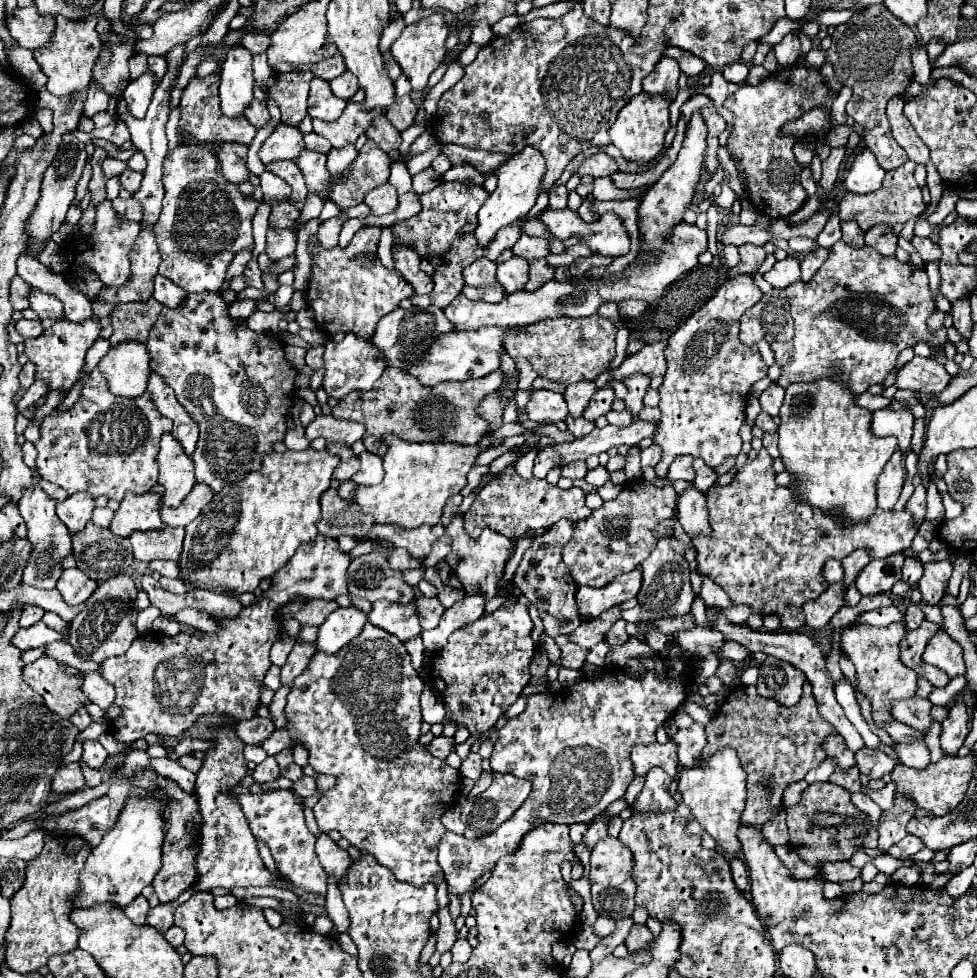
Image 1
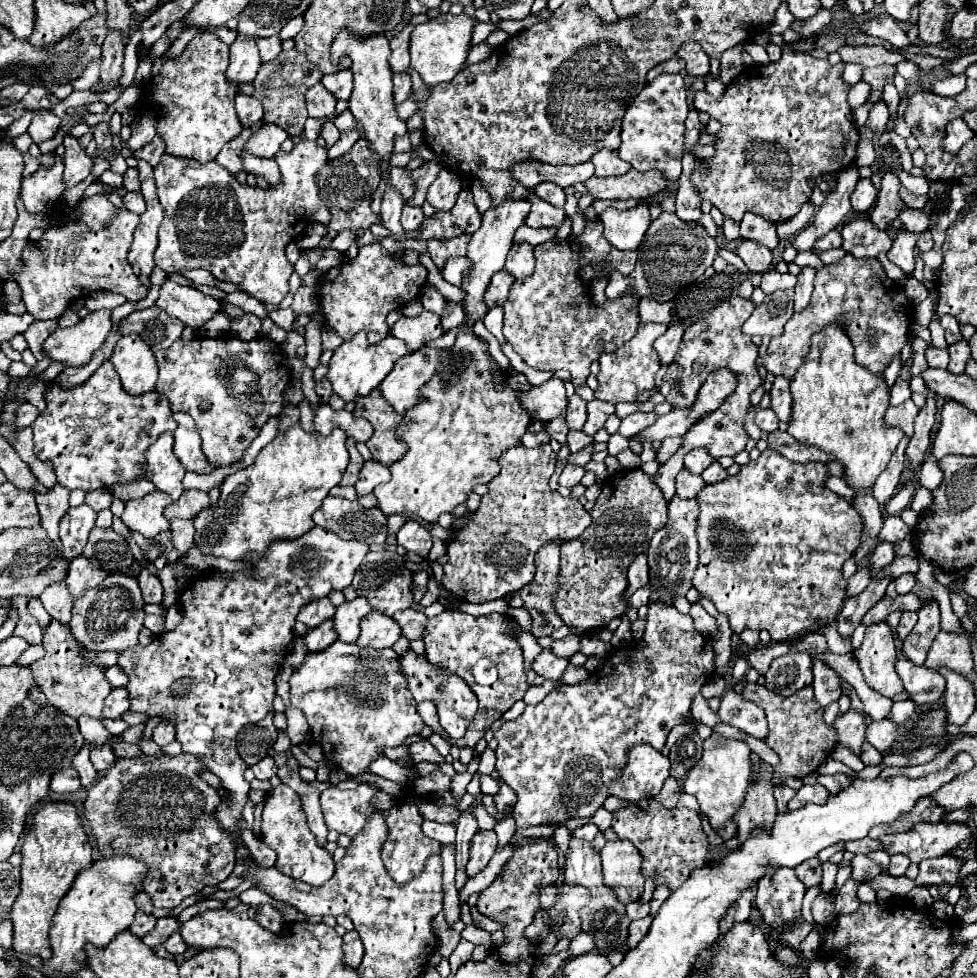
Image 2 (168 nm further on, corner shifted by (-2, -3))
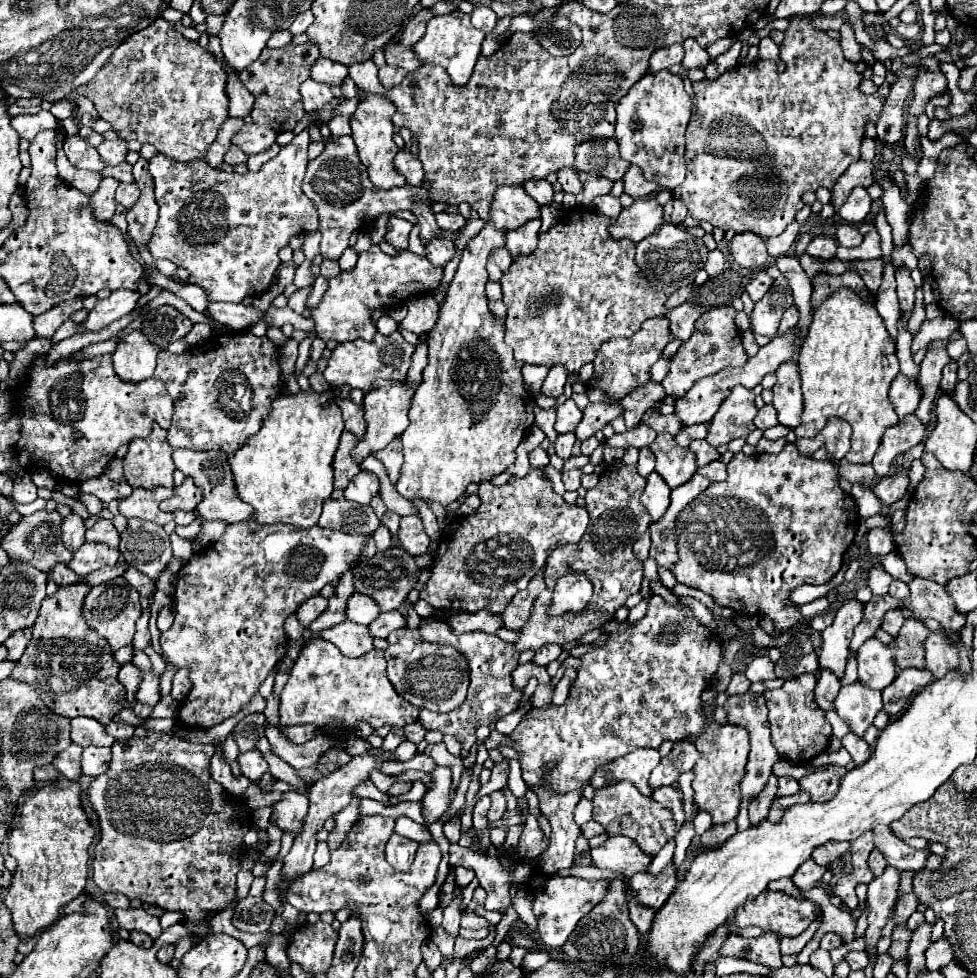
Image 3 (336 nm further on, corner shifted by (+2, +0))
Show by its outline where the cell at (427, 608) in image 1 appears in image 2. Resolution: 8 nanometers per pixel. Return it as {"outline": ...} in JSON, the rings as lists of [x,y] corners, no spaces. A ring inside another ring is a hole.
{"outline":[[[416,609],[398,611],[398,615],[394,615],[394,619],[404,629],[404,637],[408,637],[408,639],[424,639],[426,637],[428,617],[422,611],[416,611]]]}

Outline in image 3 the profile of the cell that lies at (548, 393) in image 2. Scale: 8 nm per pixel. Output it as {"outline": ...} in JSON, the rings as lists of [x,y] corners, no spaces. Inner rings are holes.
{"outline":[[[558,364],[558,366],[552,366],[550,372],[548,372],[548,378],[542,386],[542,394],[548,394],[548,396],[562,396],[564,392],[564,384],[566,384],[566,378],[568,378],[568,370],[566,366]]]}

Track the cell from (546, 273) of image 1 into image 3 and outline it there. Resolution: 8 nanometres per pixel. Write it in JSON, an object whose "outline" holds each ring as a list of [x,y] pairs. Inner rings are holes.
{"outline":[[[570,208],[570,210],[564,212],[562,218],[560,218],[548,232],[542,232],[542,234],[540,234],[538,248],[536,248],[532,254],[528,254],[528,256],[518,256],[518,258],[512,260],[510,268],[502,274],[500,286],[502,286],[502,302],[504,302],[506,308],[508,308],[508,316],[506,316],[506,344],[514,350],[516,360],[520,360],[520,362],[524,362],[524,364],[544,364],[544,366],[548,366],[548,368],[550,368],[550,366],[556,366],[556,364],[566,364],[566,368],[576,374],[584,364],[588,364],[588,362],[594,360],[594,356],[596,356],[596,352],[598,352],[598,348],[600,348],[602,342],[606,342],[606,340],[610,340],[610,338],[616,338],[616,336],[626,336],[626,338],[628,338],[628,336],[636,334],[636,332],[640,330],[642,322],[646,322],[648,318],[666,314],[666,312],[670,312],[670,310],[666,308],[668,296],[666,296],[664,292],[654,290],[654,288],[646,282],[646,278],[644,278],[644,274],[640,272],[640,268],[636,266],[636,262],[634,262],[636,244],[634,244],[630,238],[616,240],[616,238],[610,236],[608,228],[616,222],[616,218],[602,216],[602,214],[598,214],[596,210],[592,210],[592,208]]]}

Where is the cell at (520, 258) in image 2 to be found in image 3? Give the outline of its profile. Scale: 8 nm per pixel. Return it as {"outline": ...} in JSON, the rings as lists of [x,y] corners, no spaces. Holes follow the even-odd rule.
{"outline":[[[528,220],[524,226],[506,232],[506,248],[510,250],[512,256],[524,256],[532,252],[538,244],[538,230],[540,230],[540,220]]]}

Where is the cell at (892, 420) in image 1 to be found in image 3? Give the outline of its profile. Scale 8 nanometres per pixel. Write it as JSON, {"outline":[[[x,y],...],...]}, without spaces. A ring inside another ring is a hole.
{"outline":[[[898,374],[894,378],[890,386],[890,400],[900,418],[914,412],[920,404],[920,398],[922,398],[922,388],[916,378],[908,378],[904,374]]]}

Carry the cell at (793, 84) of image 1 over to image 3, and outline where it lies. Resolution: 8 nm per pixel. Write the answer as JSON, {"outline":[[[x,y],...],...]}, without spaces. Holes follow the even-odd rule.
{"outline":[[[792,18],[786,32],[784,32],[784,42],[780,44],[780,62],[784,64],[784,70],[778,70],[776,62],[770,60],[754,60],[750,64],[738,64],[736,68],[720,74],[716,80],[704,78],[700,82],[694,82],[694,102],[696,102],[696,116],[690,120],[688,124],[688,132],[686,132],[686,180],[682,186],[672,190],[672,196],[682,200],[688,208],[688,214],[698,220],[698,222],[710,222],[714,228],[722,228],[726,230],[734,230],[734,232],[754,232],[762,238],[770,238],[770,236],[780,236],[786,226],[794,220],[796,212],[804,206],[802,204],[802,194],[808,190],[818,190],[820,186],[832,190],[836,180],[846,172],[846,168],[852,162],[860,160],[860,144],[864,140],[864,128],[866,124],[876,124],[880,120],[880,114],[884,110],[884,98],[876,92],[876,94],[864,94],[860,92],[860,82],[864,80],[862,74],[856,72],[856,66],[852,62],[848,62],[840,50],[840,42],[832,40],[826,32],[816,30],[812,26],[810,18]]]}

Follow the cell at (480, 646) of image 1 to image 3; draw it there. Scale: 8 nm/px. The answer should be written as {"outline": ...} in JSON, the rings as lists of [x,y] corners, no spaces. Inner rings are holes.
{"outline":[[[424,618],[420,624],[420,634],[422,638],[438,644],[450,644],[464,652],[464,656],[470,662],[470,688],[468,696],[462,702],[460,708],[456,708],[452,714],[432,714],[430,710],[420,710],[418,722],[426,730],[438,730],[442,734],[452,734],[458,738],[464,750],[470,750],[472,744],[476,742],[476,730],[480,726],[490,726],[498,722],[502,716],[514,712],[518,708],[518,702],[522,698],[522,692],[512,688],[512,670],[518,666],[518,652],[510,648],[510,642],[500,640],[494,634],[484,634],[484,632],[468,632],[462,636],[456,636],[452,628],[442,622],[442,620],[428,620]]]}

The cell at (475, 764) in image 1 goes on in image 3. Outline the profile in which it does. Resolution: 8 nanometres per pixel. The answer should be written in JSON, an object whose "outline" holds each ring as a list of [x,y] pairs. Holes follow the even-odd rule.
{"outline":[[[492,792],[490,798],[492,798],[492,806],[488,810],[488,822],[492,824],[492,822],[502,820],[502,816],[506,812],[506,798],[502,792]]]}

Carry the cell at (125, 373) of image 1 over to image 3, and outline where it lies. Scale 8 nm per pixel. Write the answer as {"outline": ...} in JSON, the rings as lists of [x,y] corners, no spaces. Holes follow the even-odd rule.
{"outline":[[[134,330],[118,342],[114,352],[114,370],[126,382],[142,382],[154,376],[158,344],[150,342],[142,332]]]}

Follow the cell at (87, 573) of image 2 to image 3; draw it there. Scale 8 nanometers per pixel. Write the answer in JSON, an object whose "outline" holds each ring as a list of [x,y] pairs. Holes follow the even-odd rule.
{"outline":[[[84,542],[78,552],[74,552],[74,558],[70,562],[70,568],[78,576],[86,576],[98,568],[104,566],[116,566],[120,558],[118,548],[110,548],[102,542]]]}

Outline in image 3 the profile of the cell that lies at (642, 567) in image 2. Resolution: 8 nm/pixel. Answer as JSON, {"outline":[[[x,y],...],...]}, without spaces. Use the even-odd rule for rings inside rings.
{"outline":[[[646,530],[644,534],[640,534],[634,542],[634,554],[638,556],[638,560],[646,560],[648,558],[648,550],[650,550],[650,532]]]}

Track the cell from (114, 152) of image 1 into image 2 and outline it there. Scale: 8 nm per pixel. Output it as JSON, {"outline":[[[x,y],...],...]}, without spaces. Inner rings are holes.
{"outline":[[[156,135],[154,139],[152,139],[152,143],[148,143],[148,145],[144,145],[142,149],[138,149],[138,151],[134,151],[134,159],[144,159],[144,161],[148,161],[150,165],[156,165],[158,161],[160,161],[160,155],[164,153],[164,149],[166,149],[166,143],[164,143],[164,139],[160,137],[160,135]]]}

